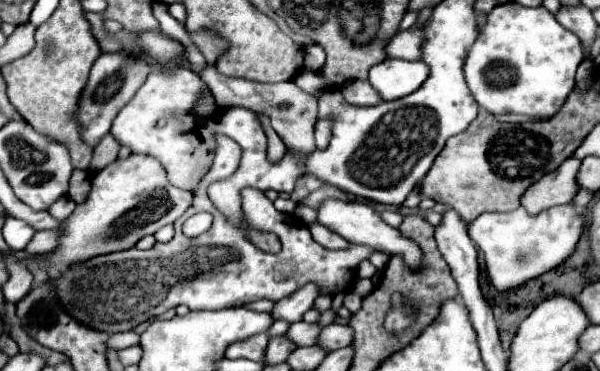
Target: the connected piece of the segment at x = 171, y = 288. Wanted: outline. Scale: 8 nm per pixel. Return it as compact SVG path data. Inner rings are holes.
M215 135L213 165L199 181L193 205L175 221L175 237L169 243L155 243L155 247L149 251L139 251L133 247L127 251L93 257L85 263L69 267L59 281L53 281L65 311L93 329L119 333L131 331L135 325L177 305L187 305L189 309L225 309L257 299L277 302L311 281L319 285L321 295L335 297L337 293L347 291L359 261L369 257L369 249L365 245L329 251L313 241L307 225L303 225L297 217L277 211L273 201L269 201L263 191L247 187L241 191L247 223L255 229L277 233L283 245L277 255L271 255L259 251L251 241L245 239L241 229L229 225L215 209L207 195L207 187L233 175L239 167L239 159L239 145L225 135ZM199 211L211 213L215 217L213 225L207 233L189 239L181 233L181 225Z

